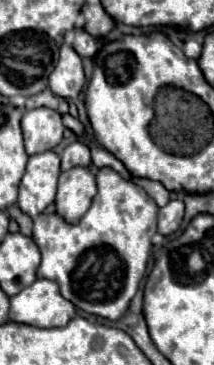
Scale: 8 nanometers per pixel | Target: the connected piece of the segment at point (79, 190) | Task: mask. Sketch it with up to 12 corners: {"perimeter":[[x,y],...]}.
{"perimeter":[[91,166],[61,172],[57,214],[77,222],[97,194]]}

